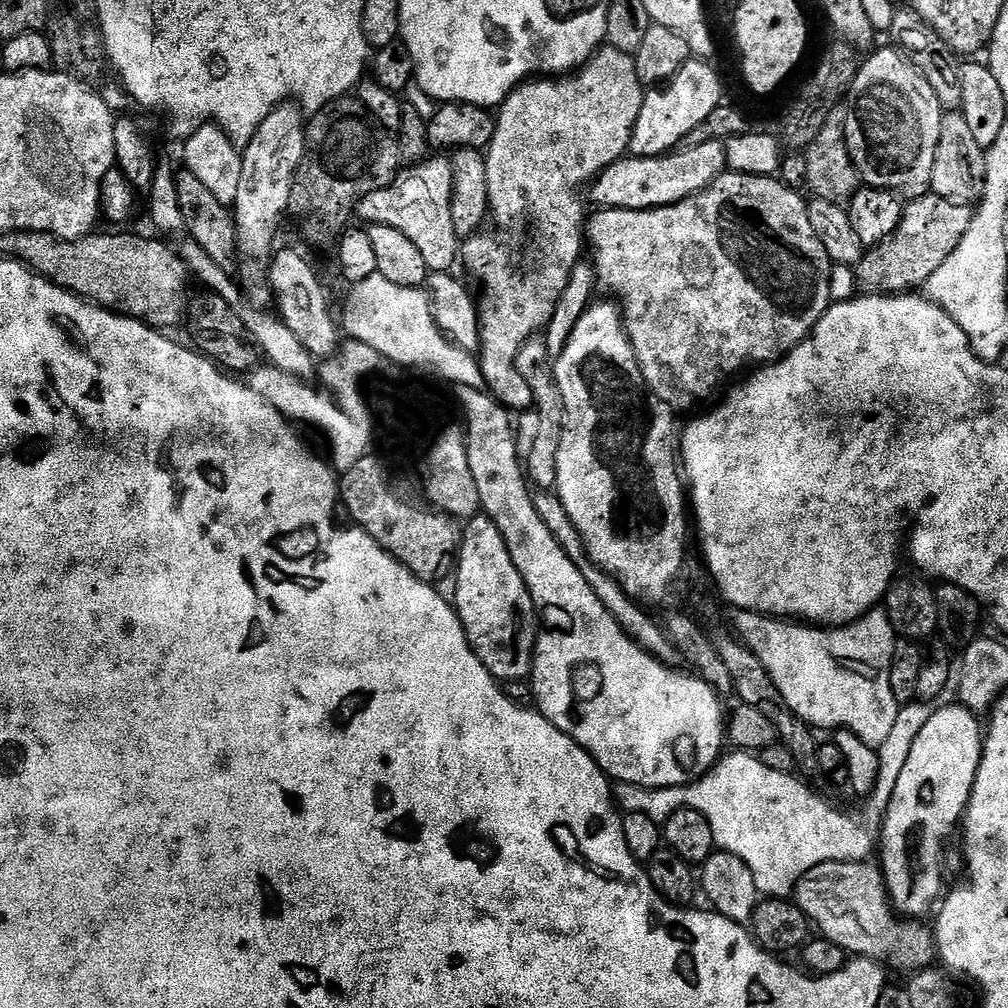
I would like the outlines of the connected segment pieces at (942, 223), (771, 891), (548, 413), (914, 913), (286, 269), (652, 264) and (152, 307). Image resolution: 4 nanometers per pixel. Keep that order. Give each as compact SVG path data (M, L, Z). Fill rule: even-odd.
M952 208L948 217L936 216L933 220L905 219L891 239L869 251L855 267L857 289L873 296L908 294L923 289L925 282L959 247L969 219L969 209L964 208Z
M732 750L721 755L705 776L674 788L643 788L617 780L612 784L612 799L621 813L641 812L657 822L670 818L670 814L681 807L706 814L706 822L710 822L710 830L714 830L717 849L742 858L742 862L750 866L750 874L754 874L754 882L761 897L788 898L795 893L799 880L814 870L814 866L826 864L830 860L864 862L874 852L873 833L871 836L850 813L839 812L834 805L827 804L818 793L811 792L802 781L795 778L795 775L779 773L764 766L759 755Z
M543 339L527 340L522 350L518 350L516 372L522 374L522 378L526 378L526 382L532 387L534 410L538 414L538 435L534 447L530 450L530 458L526 462L526 475L537 489L552 490L555 489L558 478L558 442L562 442L564 419L567 414L560 387L556 385L554 357Z
M953 702L949 708L937 707L922 734L914 740L910 758L906 758L906 766L902 766L902 774L898 774L892 796L886 801L888 813L884 816L884 829L880 836L878 832L878 864L884 874L888 899L901 917L924 918L920 916L926 915L928 911L931 913L934 905L941 899L940 887L944 884L944 843L968 811L968 799L978 774L980 755L984 753L982 724L976 720L979 720L977 713L959 702Z
M284 248L281 252L279 249L270 267L270 287L274 293L275 307L280 307L279 319L294 333L294 338L298 338L302 346L306 346L313 358L331 358L337 355L342 344L342 336L338 331L338 322L336 326L336 320L328 309L328 292L324 289L323 282L316 277L311 262L302 253L295 252L292 248Z
M757 176L744 178L741 184L732 184L729 188L709 187L707 190L680 201L669 204L667 208L655 208L650 212L613 212L611 210L597 211L596 221L590 224L590 252L596 255L594 267L596 282L604 288L621 305L624 317L624 327L634 346L634 354L638 358L638 366L646 378L649 388L658 398L667 402L673 410L692 408L703 400L708 400L731 376L744 372L747 368L756 368L759 364L772 364L784 359L793 352L799 344L808 339L818 326L820 319L828 312L832 299L830 298L830 274L834 267L826 254L826 246L814 234L814 226L808 213L809 201L803 200L795 188L776 178Z
M43 234L35 237L36 244L32 244L25 250L23 259L31 264L35 271L45 276L52 284L72 292L82 300L87 300L93 305L107 308L109 312L121 316L129 316L132 320L140 320L157 330L172 330L176 323L185 319L190 307L190 295L188 296L188 280L190 273L184 265L184 259L180 257L175 247L167 248L165 241L143 240L140 236L100 236L93 234L85 239L69 242L58 240L55 236Z

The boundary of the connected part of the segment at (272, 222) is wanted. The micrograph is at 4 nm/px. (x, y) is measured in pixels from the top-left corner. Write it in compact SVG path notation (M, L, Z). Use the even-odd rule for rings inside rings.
M281 106L272 113L271 116L266 117L262 126L254 134L254 138L243 149L242 155L244 158L244 165L242 166L242 183L238 186L238 198L234 205L234 219L236 222L236 230L239 236L238 248L241 253L244 252L252 260L265 260L265 262L271 261L274 256L274 248L272 252L272 235L276 232L276 227L280 224L280 219L283 218L284 212L289 211L290 205L293 203L294 195L292 196L292 187L297 187L298 184L298 168L296 172L296 164L303 165L306 160L306 127L304 128L304 119L306 119L305 113L296 106Z

